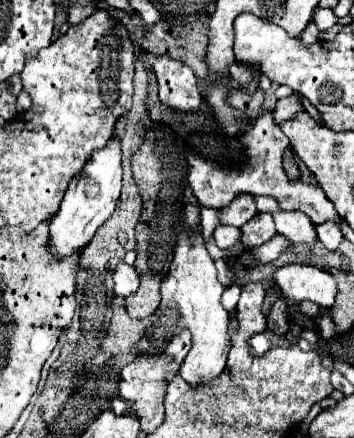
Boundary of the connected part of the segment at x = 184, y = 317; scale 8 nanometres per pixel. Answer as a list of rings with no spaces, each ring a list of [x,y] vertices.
[[[183,223],[183,229],[185,229],[185,233],[181,233],[177,237],[175,255],[173,255],[171,267],[169,267],[169,273],[161,283],[161,295],[163,295],[161,305],[143,323],[145,323],[147,339],[153,339],[153,341],[171,341],[183,329],[191,331],[193,345],[191,345],[191,351],[187,353],[187,357],[183,359],[179,373],[191,387],[199,387],[199,385],[207,385],[209,381],[219,377],[227,365],[229,313],[221,307],[221,295],[227,287],[223,287],[217,281],[215,263],[205,249],[203,237],[199,235],[193,239],[189,235],[187,223]]]

